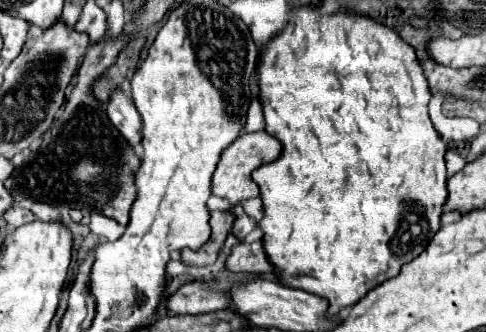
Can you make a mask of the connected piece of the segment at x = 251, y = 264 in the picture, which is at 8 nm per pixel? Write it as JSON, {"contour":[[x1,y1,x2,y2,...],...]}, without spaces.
{"contour":[[261,240,247,244,239,242,231,248,229,258,225,260,227,272,259,272,259,274,271,274,273,266,269,264]]}

